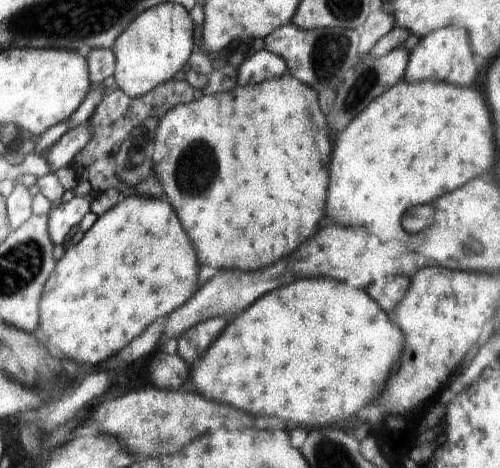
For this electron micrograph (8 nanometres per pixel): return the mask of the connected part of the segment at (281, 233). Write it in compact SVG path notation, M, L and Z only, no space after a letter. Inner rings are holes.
M287 72L284 76L256 84L256 86L236 86L234 90L220 94L220 100L218 100L218 94L203 94L198 100L171 108L159 119L154 150L150 160L153 162L152 171L156 173L160 184L162 184L162 190L164 190L168 204L178 214L182 228L186 230L188 238L192 240L192 244L196 248L200 264L216 266L216 268L228 268L228 270L238 268L238 270L250 272L250 270L258 270L262 266L276 262L278 258L296 250L300 246L300 242L304 242L310 234L314 234L320 218L324 216L324 208L326 208L328 182L330 182L328 180L328 166L330 166L332 146L334 144L328 136L326 116L320 112L320 106L318 106L318 94L310 86L298 82L298 79Z

